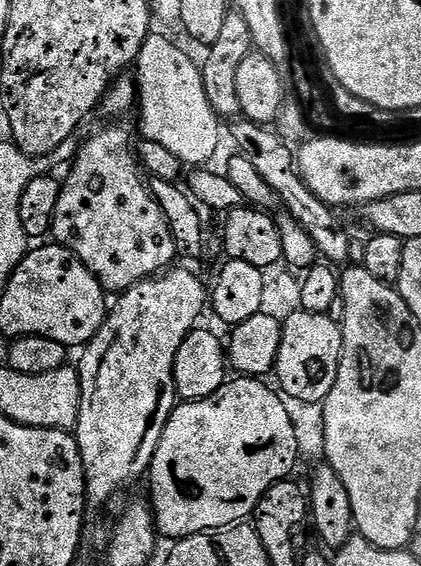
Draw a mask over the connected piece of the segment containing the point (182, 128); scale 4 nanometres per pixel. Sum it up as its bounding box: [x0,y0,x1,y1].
[134,33,220,166]

